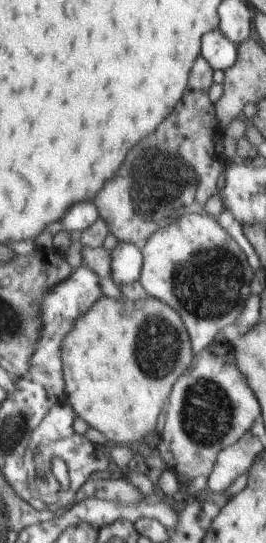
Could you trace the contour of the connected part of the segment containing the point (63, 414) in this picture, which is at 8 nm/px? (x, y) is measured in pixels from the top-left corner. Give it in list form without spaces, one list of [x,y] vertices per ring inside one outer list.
[[[66,402],[52,407],[52,411],[45,416],[44,421],[37,429],[35,445],[47,446],[51,441],[71,437],[75,433],[73,423],[78,415],[73,406]]]

